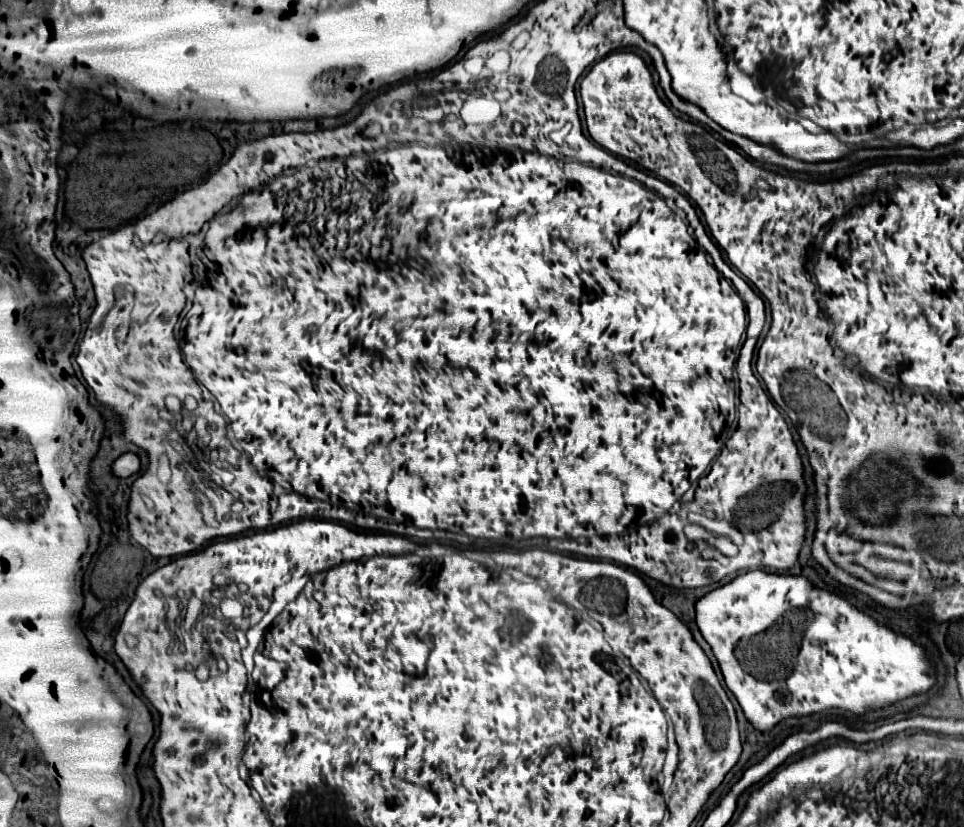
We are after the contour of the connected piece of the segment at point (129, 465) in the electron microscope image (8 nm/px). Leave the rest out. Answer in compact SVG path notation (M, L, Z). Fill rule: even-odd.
M123 454L123 456L119 456L113 462L113 466L111 466L111 472L117 478L129 478L137 470L139 470L139 458L135 454Z

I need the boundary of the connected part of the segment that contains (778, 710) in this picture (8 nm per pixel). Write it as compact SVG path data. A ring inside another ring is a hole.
M755 570L755 572L745 572L741 576L737 576L733 582L715 588L713 592L709 592L707 596L703 596L697 604L697 626L703 634L703 638L709 642L709 646L713 648L713 654L719 660L723 678L727 688L737 696L747 720L757 728L757 730L769 730L773 728L777 722L781 722L787 716L809 716L813 712L821 712L821 710L829 710L829 708L847 708L853 714L863 714L867 708L877 708L877 706L887 706L895 700L903 700L907 696L913 694L923 694L927 692L933 684L933 666L929 664L923 648L919 644L915 644L911 638L907 636L899 636L893 630L889 630L887 626L879 624L877 620L873 620L871 616L855 610L851 604L847 604L843 598L827 592L827 590L819 590L813 588L809 584L807 578L803 576L785 576L785 574L769 574L763 570Z

